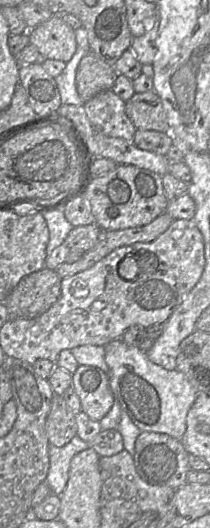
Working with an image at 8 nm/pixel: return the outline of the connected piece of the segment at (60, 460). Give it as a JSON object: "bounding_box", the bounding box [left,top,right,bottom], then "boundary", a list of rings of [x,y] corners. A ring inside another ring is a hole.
{"bounding_box":[45,436,91,495],"boundary":[[[75,436],[69,443],[62,447],[56,447],[49,443],[49,469],[45,481],[52,494],[60,495],[68,481],[71,459],[79,452],[91,448],[91,446]]]}

